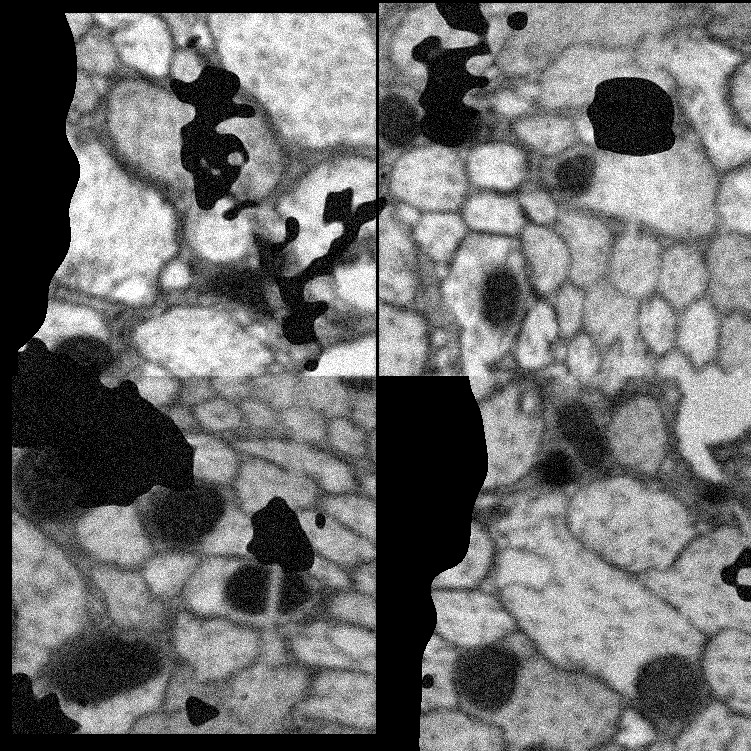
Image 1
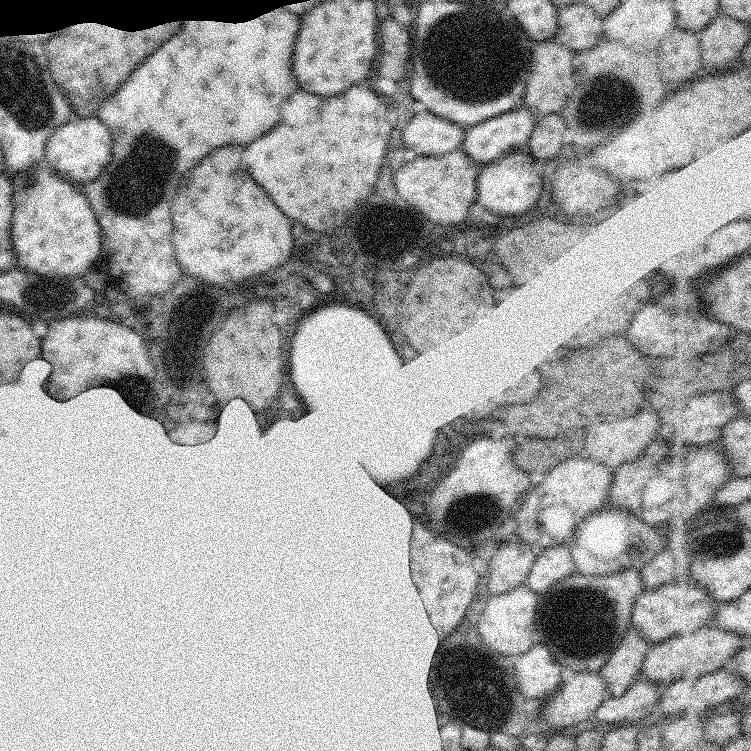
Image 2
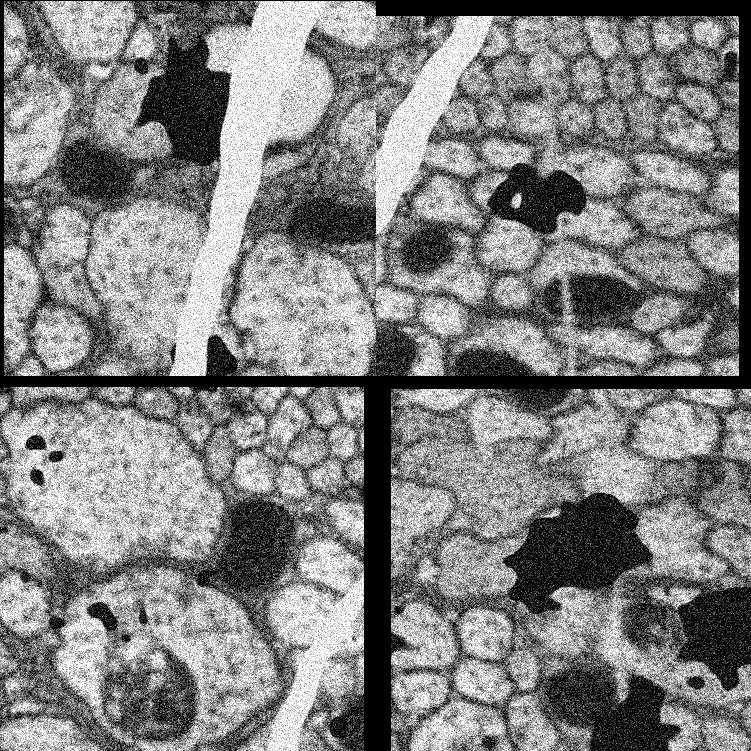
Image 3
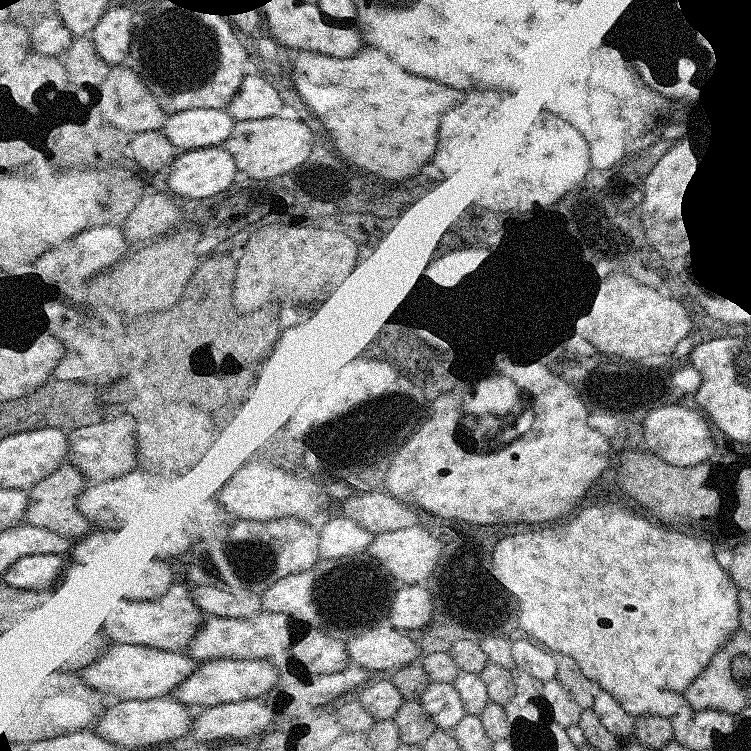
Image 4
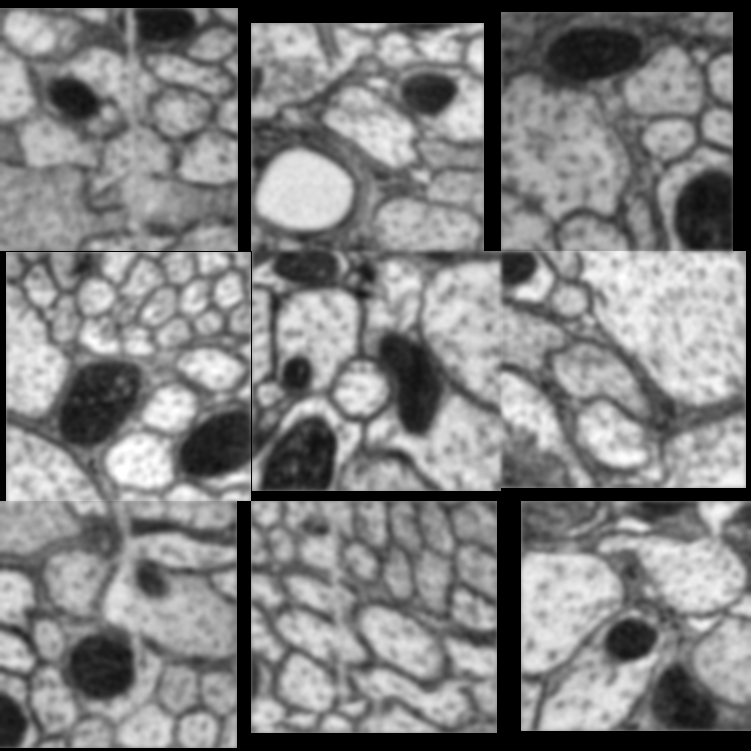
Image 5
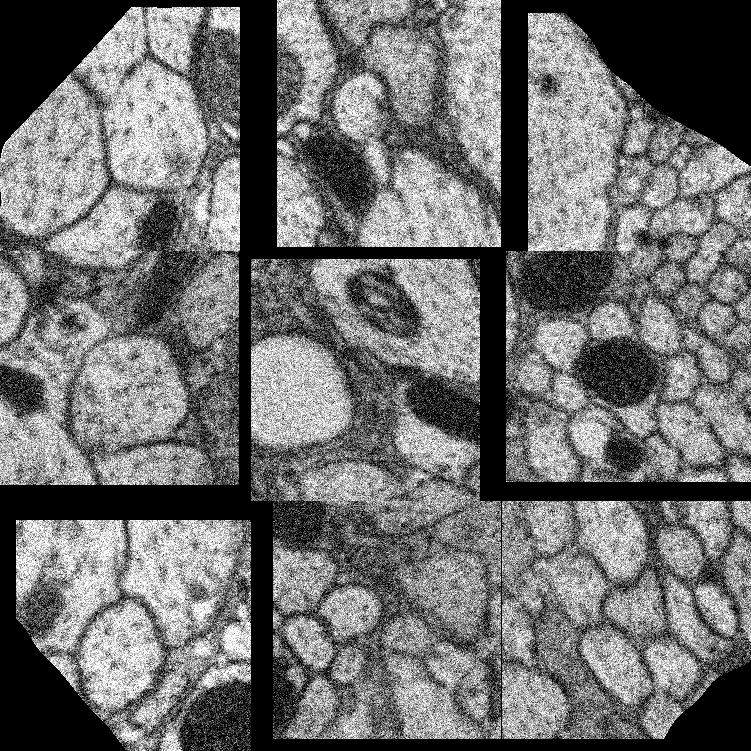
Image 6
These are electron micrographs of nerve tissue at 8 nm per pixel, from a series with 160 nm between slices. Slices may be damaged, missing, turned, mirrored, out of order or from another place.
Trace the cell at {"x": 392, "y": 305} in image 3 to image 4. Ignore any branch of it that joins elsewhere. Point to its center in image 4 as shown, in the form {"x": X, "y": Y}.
{"x": 343, "y": 537}

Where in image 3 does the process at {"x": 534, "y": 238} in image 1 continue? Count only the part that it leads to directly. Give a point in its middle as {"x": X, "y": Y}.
{"x": 534, "y": 737}

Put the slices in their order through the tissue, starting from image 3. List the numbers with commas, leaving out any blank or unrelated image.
3, 5, 2, 6, 4, 1

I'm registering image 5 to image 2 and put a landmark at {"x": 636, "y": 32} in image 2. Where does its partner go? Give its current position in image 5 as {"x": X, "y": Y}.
{"x": 135, "y": 722}

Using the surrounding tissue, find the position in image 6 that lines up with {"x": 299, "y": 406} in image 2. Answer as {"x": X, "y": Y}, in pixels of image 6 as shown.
{"x": 268, "y": 325}

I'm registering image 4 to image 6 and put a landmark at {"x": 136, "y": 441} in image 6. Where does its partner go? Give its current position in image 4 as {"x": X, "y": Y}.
{"x": 442, "y": 123}

